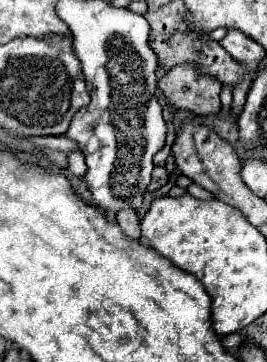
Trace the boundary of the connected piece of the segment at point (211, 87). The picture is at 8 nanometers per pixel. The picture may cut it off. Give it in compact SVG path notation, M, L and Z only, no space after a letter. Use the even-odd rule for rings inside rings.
M187 64L169 70L157 88L173 108L187 108L197 114L217 114L221 110L221 84L199 76L199 72Z

